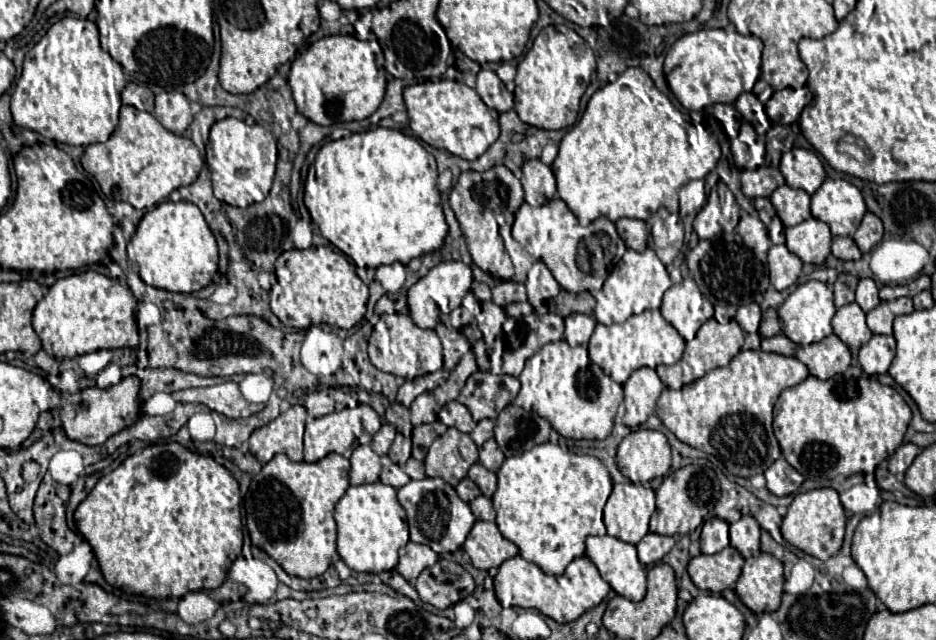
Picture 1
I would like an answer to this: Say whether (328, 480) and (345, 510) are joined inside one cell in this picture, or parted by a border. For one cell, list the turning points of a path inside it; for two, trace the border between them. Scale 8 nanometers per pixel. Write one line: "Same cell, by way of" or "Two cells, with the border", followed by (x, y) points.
Two cells, with the border (337, 558), (337, 522), (334, 519), (334, 509), (350, 485)

